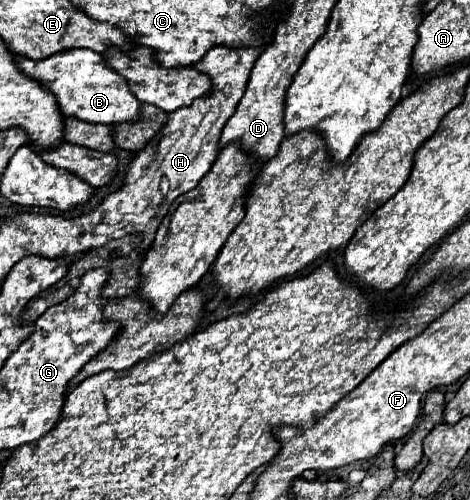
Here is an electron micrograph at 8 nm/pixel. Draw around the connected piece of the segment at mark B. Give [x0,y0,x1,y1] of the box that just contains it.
[17,49,141,125]

